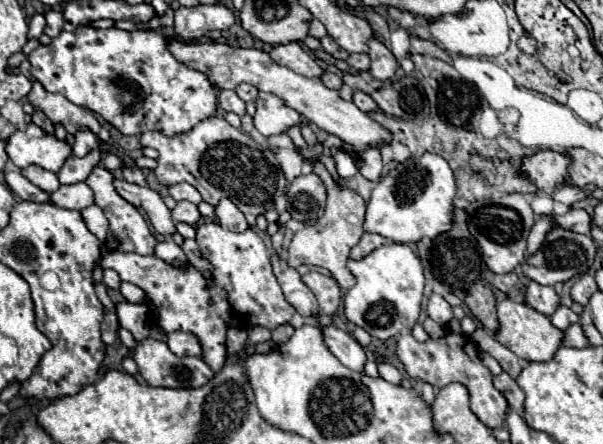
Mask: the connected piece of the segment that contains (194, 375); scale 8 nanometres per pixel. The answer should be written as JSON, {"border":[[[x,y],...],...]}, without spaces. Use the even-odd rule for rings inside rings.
{"border":[[[145,338],[133,352],[133,360],[149,386],[163,388],[199,388],[213,376],[201,358],[175,356],[165,342]]]}

